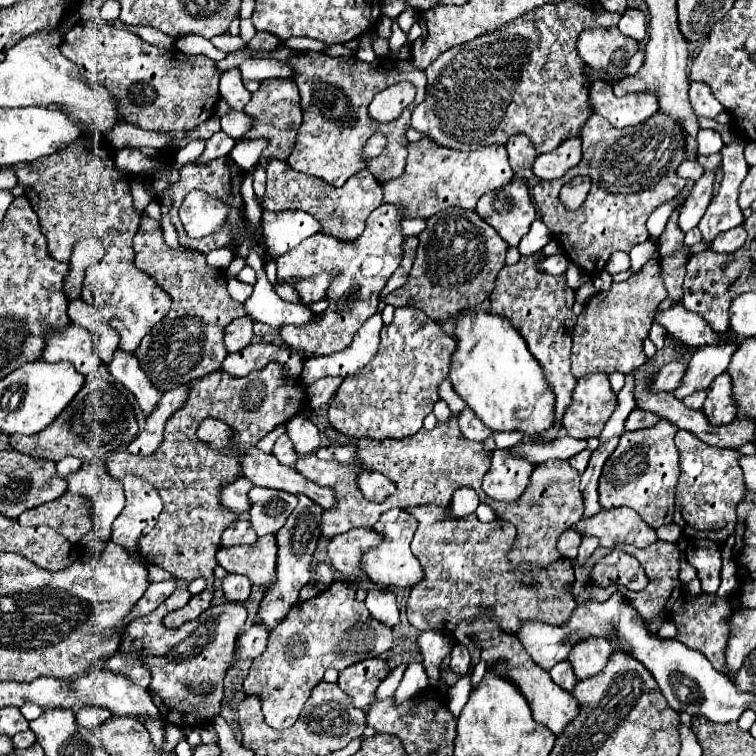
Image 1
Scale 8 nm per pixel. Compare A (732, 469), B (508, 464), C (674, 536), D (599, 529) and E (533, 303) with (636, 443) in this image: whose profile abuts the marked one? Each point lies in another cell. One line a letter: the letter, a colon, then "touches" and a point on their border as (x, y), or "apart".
A: touches (678, 467)
B: apart
C: touches (664, 524)
D: touches (634, 513)
E: apart

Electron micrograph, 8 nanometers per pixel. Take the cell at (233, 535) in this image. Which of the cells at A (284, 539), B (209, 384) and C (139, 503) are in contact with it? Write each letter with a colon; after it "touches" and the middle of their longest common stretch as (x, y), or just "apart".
A: apart
B: touches (225, 530)
C: apart

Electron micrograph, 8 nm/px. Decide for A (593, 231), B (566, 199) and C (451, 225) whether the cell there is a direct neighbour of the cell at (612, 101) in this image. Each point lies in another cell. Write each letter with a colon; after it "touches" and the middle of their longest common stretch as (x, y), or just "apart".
A: touches (625, 127)
B: apart
C: apart

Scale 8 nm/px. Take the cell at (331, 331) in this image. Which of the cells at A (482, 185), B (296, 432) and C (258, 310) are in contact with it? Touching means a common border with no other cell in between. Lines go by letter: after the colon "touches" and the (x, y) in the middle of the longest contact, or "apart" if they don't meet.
A: touches (395, 205)
B: apart
C: touches (296, 324)

